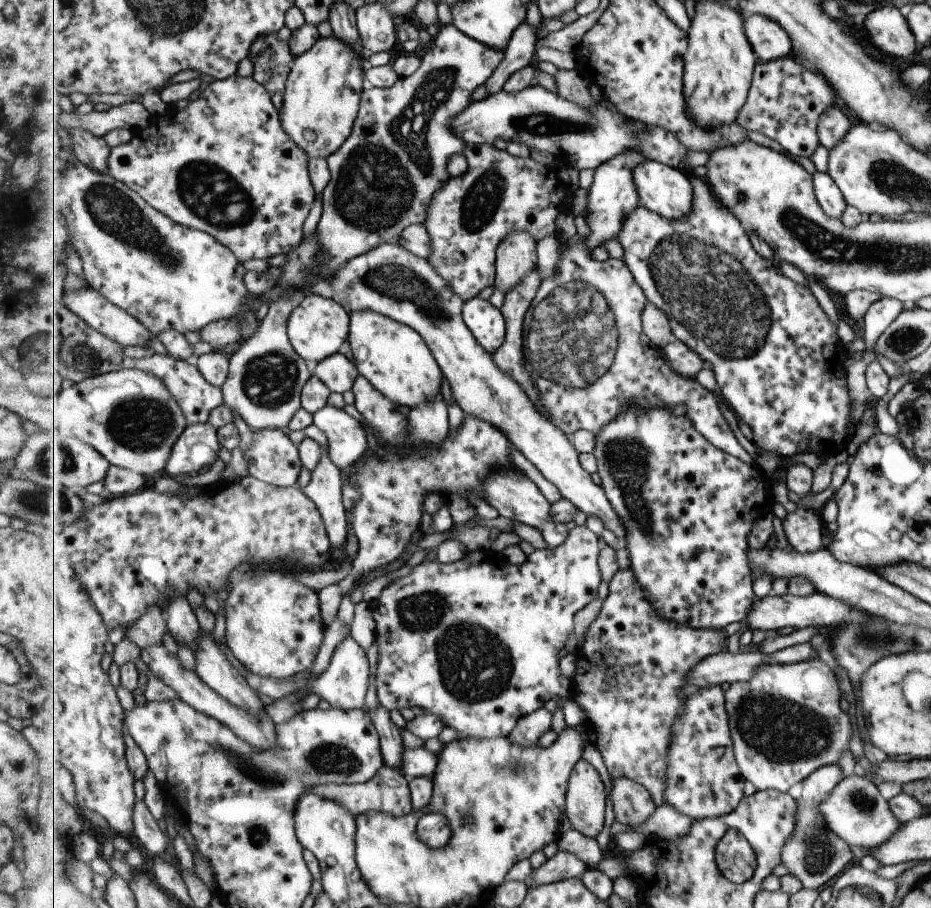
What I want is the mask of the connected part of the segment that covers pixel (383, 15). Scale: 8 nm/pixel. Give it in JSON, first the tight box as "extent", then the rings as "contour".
{"extent":[357,2,398,54],"contour":[[[381,2],[365,4],[357,10],[358,30],[366,54],[389,52],[398,48],[398,19]]]}

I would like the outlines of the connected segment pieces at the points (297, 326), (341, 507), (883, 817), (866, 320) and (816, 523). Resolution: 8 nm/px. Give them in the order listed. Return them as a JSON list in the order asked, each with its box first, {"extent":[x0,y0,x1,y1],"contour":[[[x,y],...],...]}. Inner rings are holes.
[{"extent":[288,293,350,363],"contour":[[[307,293],[299,300],[288,322],[288,336],[295,351],[304,360],[316,363],[341,352],[350,336],[350,314],[333,298]]]},{"extent":[303,446,348,549],"contour":[[[322,446],[320,464],[312,472],[309,486],[303,489],[306,496],[315,502],[322,515],[330,537],[332,549],[345,549],[348,542],[347,509],[344,504],[344,483],[340,469],[330,458],[330,447]]]},{"extent":[818,775,900,849],"contour":[[[855,775],[843,777],[818,808],[826,826],[848,846],[852,844],[865,849],[879,847],[896,834],[900,826],[874,784]]]},{"extent":[862,297,902,363],"contour":[[[881,297],[880,300],[873,302],[863,319],[863,338],[865,352],[862,360],[871,363],[875,360],[872,346],[876,344],[877,338],[885,331],[885,328],[902,312],[902,304],[890,297]]]},{"extent":[783,506,825,553],"contour":[[[798,506],[795,512],[783,520],[783,531],[792,549],[801,553],[813,553],[823,549],[825,526],[818,512]]]}]

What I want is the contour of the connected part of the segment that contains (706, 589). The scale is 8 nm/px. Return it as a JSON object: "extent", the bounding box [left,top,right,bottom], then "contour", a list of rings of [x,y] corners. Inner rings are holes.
{"extent":[593,407,776,631],"contour":[[[634,407],[629,411],[624,411],[597,435],[596,448],[593,453],[598,461],[598,474],[602,480],[601,486],[606,491],[607,499],[610,500],[614,510],[618,512],[619,518],[622,519],[622,526],[626,531],[626,544],[624,546],[629,551],[630,568],[634,571],[639,584],[641,584],[646,598],[649,599],[650,606],[658,612],[660,618],[662,615],[663,619],[669,619],[698,630],[712,629],[715,631],[725,631],[725,628],[733,622],[740,624],[747,622],[756,602],[750,562],[751,549],[747,540],[749,540],[749,534],[753,531],[753,524],[759,518],[773,516],[773,508],[775,508],[776,502],[771,476],[760,465],[748,464],[715,447],[703,434],[698,432],[698,428],[687,416],[673,416],[671,410],[665,408],[645,411]]]}

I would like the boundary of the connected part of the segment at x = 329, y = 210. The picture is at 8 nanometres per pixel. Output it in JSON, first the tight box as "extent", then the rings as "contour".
{"extent":[318,25,506,274],"contour":[[[454,25],[440,26],[439,33],[434,40],[434,48],[422,53],[422,64],[419,70],[411,77],[400,78],[393,87],[374,87],[368,86],[362,95],[362,107],[358,115],[358,121],[355,122],[354,132],[350,138],[347,138],[346,144],[337,153],[334,153],[327,163],[329,164],[332,178],[329,185],[322,193],[324,196],[324,214],[318,225],[318,234],[320,236],[320,246],[324,249],[324,254],[320,257],[323,262],[323,272],[337,274],[339,270],[348,266],[350,261],[354,261],[360,255],[368,254],[371,250],[378,248],[384,243],[400,244],[403,232],[412,225],[424,225],[428,220],[429,206],[433,203],[435,194],[450,180],[448,172],[449,160],[457,154],[464,154],[468,144],[465,143],[458,135],[455,135],[452,128],[452,121],[464,112],[472,103],[478,99],[478,89],[486,85],[488,81],[496,74],[503,60],[506,58],[506,50],[497,49],[487,44],[478,42],[467,34],[464,34]]]}

